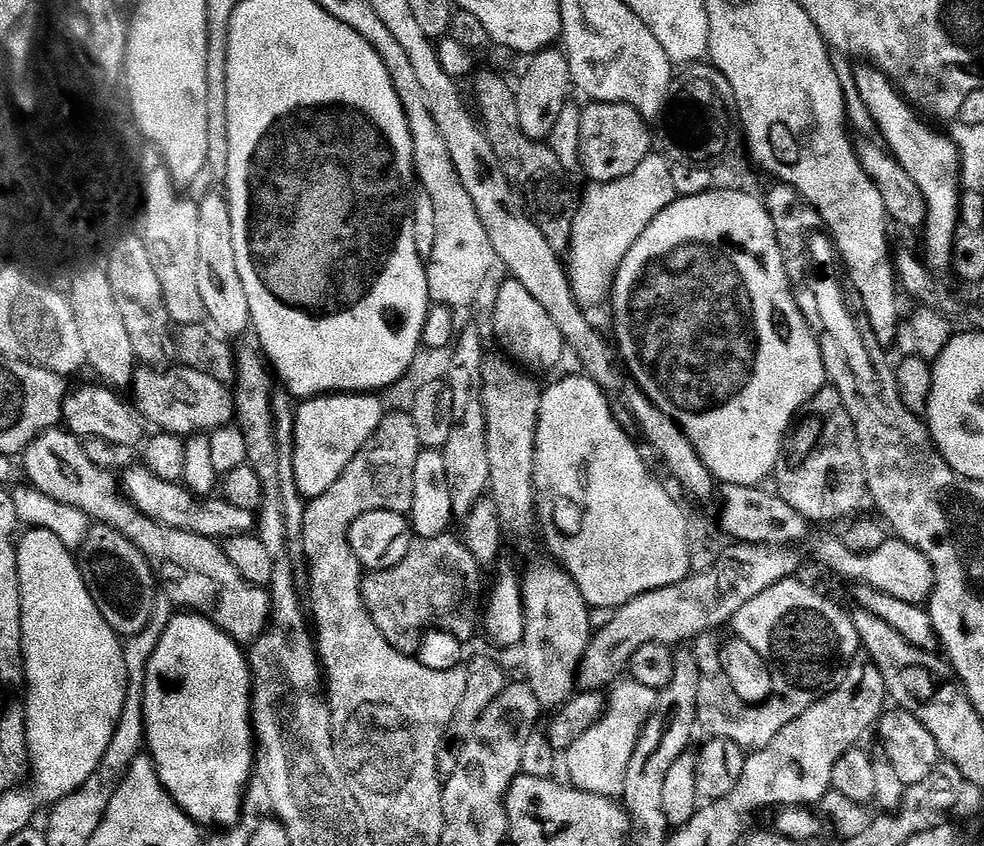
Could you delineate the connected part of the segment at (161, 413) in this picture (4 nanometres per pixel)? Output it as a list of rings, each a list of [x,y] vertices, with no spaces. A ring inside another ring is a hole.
[[[140,366],[132,377],[130,393],[134,407],[151,427],[153,424],[153,429],[187,438],[197,434],[211,434],[214,429],[225,428],[233,423],[236,402],[229,385],[214,382],[214,378],[198,374],[198,370],[193,368],[172,367]]]

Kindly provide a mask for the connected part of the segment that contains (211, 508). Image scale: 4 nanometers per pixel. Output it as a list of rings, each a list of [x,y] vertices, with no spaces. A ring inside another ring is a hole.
[[[143,466],[132,468],[122,476],[122,492],[138,511],[152,520],[217,542],[223,542],[230,536],[247,536],[258,524],[257,513],[238,510],[238,506],[230,506],[230,502],[223,498],[208,498],[201,502],[193,497],[183,483],[162,482],[162,478]]]

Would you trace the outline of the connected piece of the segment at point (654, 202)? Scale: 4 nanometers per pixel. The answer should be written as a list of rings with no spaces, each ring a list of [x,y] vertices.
[[[667,155],[648,156],[626,178],[605,184],[589,183],[578,200],[572,240],[566,253],[566,267],[576,301],[585,306],[600,304],[609,299],[616,282],[616,271],[622,266],[630,246],[642,238],[642,230],[678,199],[676,180],[668,165]]]

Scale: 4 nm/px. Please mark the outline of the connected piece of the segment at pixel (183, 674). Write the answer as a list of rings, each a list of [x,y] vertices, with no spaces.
[[[187,610],[173,615],[172,621],[166,626],[154,654],[148,659],[148,669],[144,679],[144,738],[146,741],[147,755],[151,756],[158,778],[162,786],[172,795],[179,808],[189,816],[197,826],[213,824],[216,830],[227,830],[241,823],[244,810],[244,797],[249,791],[248,779],[253,779],[254,765],[256,762],[256,750],[254,747],[254,733],[252,731],[252,670],[249,657],[245,649],[231,640],[222,629],[214,626],[204,616]]]

